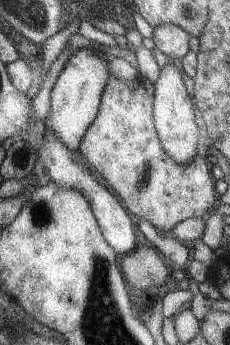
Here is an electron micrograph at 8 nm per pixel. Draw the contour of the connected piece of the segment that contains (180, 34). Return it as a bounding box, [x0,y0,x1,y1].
[152,24,196,60]

